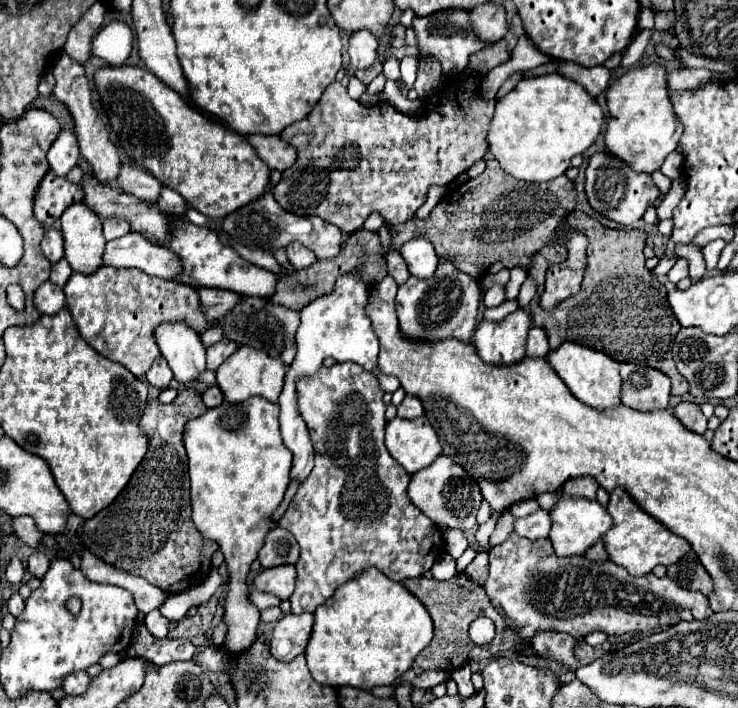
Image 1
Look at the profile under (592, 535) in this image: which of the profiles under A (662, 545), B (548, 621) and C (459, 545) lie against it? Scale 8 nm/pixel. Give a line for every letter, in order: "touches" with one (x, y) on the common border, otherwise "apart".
A: touches (611, 523)
B: touches (558, 554)
C: apart

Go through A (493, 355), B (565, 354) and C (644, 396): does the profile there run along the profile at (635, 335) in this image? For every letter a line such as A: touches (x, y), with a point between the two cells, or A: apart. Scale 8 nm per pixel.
A: touches (531, 316)
B: touches (588, 347)
C: touches (652, 368)

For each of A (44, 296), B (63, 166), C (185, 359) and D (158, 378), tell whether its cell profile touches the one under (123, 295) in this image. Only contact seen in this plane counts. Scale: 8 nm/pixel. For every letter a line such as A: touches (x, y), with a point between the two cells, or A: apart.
A: touches (65, 297)
B: apart
C: touches (171, 321)
D: touches (151, 365)

